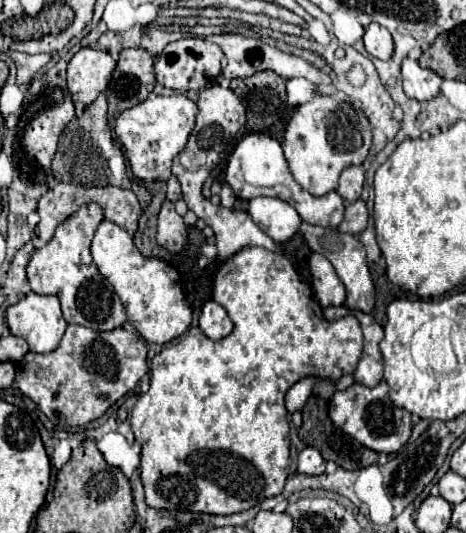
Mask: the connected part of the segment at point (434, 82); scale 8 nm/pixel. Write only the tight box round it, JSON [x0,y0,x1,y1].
[401,58,443,102]

